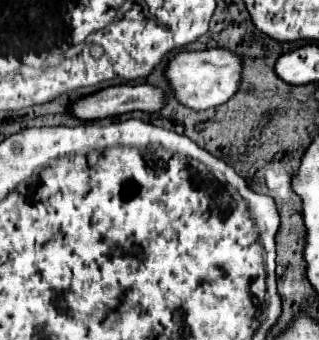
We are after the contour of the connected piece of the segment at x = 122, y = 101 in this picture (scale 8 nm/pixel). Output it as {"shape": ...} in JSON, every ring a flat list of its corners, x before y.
{"shape":[[120,84,104,88,72,104,70,112,80,120,98,120,126,112,160,112,166,106,166,92,152,84]]}

